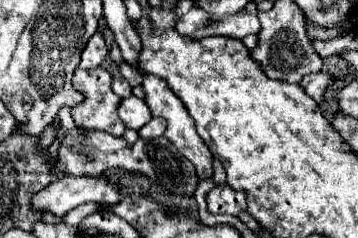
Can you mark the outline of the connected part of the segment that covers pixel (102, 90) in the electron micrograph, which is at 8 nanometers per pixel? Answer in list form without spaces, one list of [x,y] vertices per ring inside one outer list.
[[[78,67],[74,71],[74,87],[86,95],[86,101],[72,109],[76,125],[94,131],[108,131],[110,135],[124,133],[126,127],[118,117],[118,105],[122,99],[112,91],[112,75],[104,67],[92,71]]]

